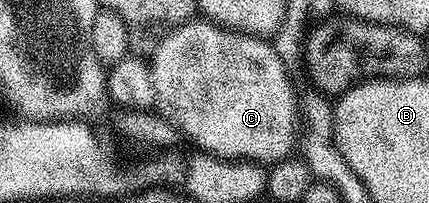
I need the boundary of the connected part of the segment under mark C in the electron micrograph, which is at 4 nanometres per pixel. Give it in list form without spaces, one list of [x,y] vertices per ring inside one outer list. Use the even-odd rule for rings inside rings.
[[[190,20],[177,30],[172,30],[163,41],[154,48],[151,55],[153,79],[155,80],[156,109],[164,114],[167,120],[176,124],[178,131],[190,138],[196,149],[207,154],[214,154],[217,158],[230,160],[248,160],[258,164],[272,164],[290,157],[295,150],[295,137],[298,133],[299,122],[299,94],[293,91],[293,82],[289,79],[290,67],[281,59],[279,52],[275,52],[272,41],[255,34],[240,34],[237,30],[224,29],[208,20]]]

